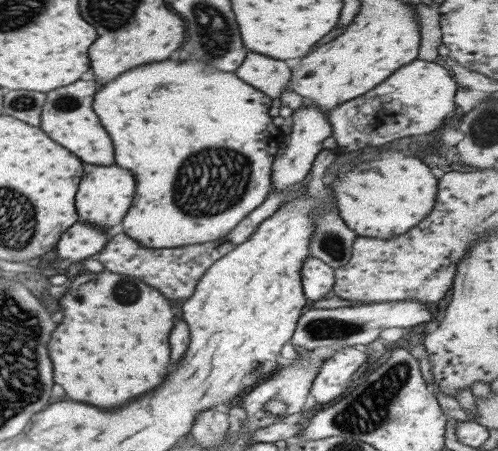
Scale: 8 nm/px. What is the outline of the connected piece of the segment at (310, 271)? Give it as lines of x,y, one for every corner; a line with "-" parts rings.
312,255
302,262
300,277
304,298
313,301
324,298
335,282
334,269

